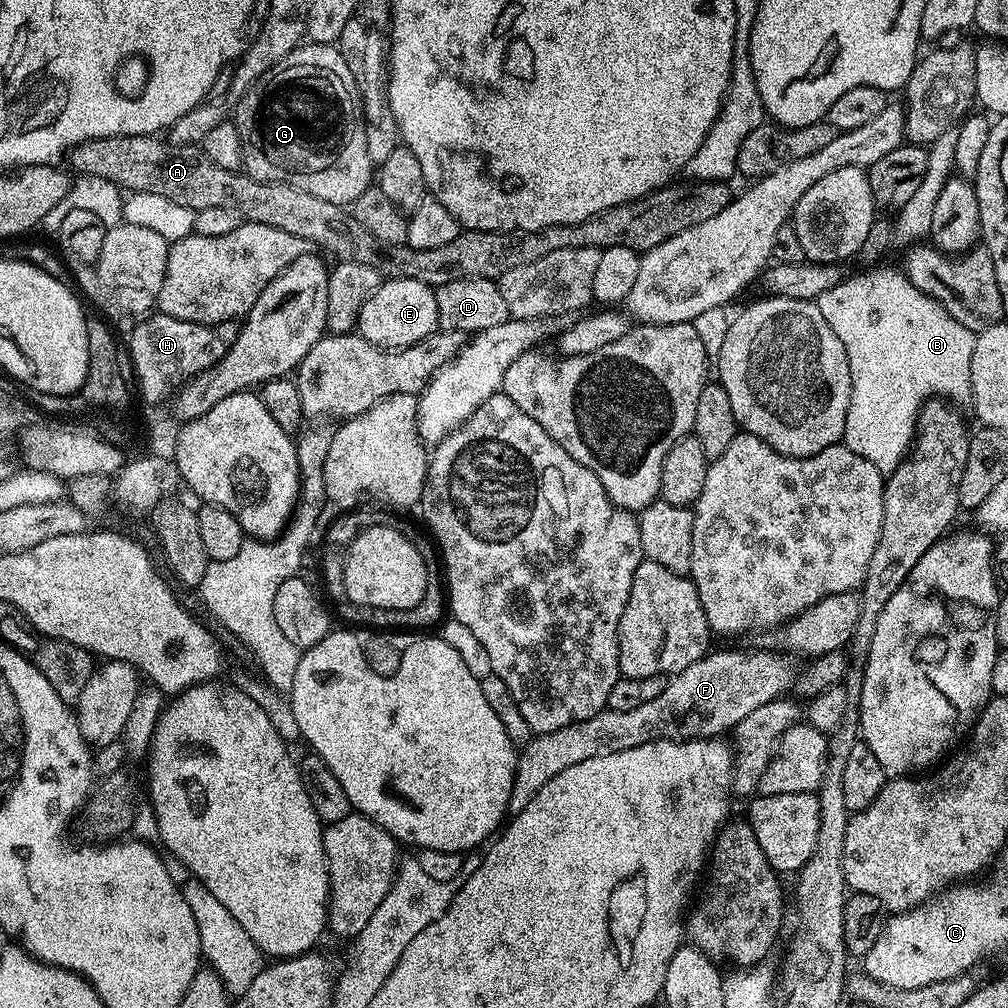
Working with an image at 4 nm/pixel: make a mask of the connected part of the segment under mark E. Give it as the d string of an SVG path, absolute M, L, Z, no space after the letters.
M414 278L385 279L378 290L366 298L366 306L362 306L356 328L359 336L379 348L395 350L414 346L440 328L436 289L426 282L414 282Z

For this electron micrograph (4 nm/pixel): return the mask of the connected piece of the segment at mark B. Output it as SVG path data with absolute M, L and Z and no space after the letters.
M884 266L869 271L872 272L869 276L852 278L850 280L848 278L841 279L837 288L834 290L826 290L826 294L818 297L815 303L822 314L822 318L826 318L830 330L834 330L834 334L838 334L838 342L842 342L842 346L846 350L846 358L850 362L852 393L850 394L850 406L846 410L846 426L844 427L844 438L842 442L847 448L854 450L854 454L862 454L862 458L866 458L866 462L874 462L874 466L878 466L880 472L887 474L894 471L903 462L905 456L908 455L908 449L911 448L916 434L916 419L920 416L920 408L924 405L924 401L933 398L947 398L952 402L961 402L960 400L964 400L964 402L971 401L970 358L974 358L976 333L966 330L966 326L962 326L962 322L954 322L954 318L950 318L948 311L933 296L927 296L919 292L905 278L903 271L896 269L895 272L892 268L882 267Z

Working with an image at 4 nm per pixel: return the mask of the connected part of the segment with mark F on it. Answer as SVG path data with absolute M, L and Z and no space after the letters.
M709 651L708 655L703 656L698 662L694 662L694 666L686 666L686 670L682 670L678 675L671 677L665 683L662 694L658 694L658 698L654 698L654 702L646 702L642 706L638 706L635 710L624 710L622 712L609 712L607 710L594 714L594 718L586 718L582 722L574 722L570 726L562 726L562 730L554 730L553 732L541 732L533 735L529 744L523 745L519 749L516 757L516 773L514 774L514 786L510 794L510 802L508 803L509 813L515 814L523 810L529 802L538 794L538 790L542 790L542 786L546 786L546 782L550 782L550 778L555 778L557 774L562 774L562 770L567 770L570 766L578 766L578 762L586 762L590 758L598 758L606 754L618 754L618 750L634 750L634 746L642 746L649 744L655 740L690 740L693 738L720 738L725 734L731 733L738 722L742 722L742 718L746 718L746 714L750 714L750 710L758 710L758 706L766 706L766 702L781 699L785 695L784 692L793 687L796 683L798 675L798 664L792 661L793 657L787 651L782 652L716 652Z

